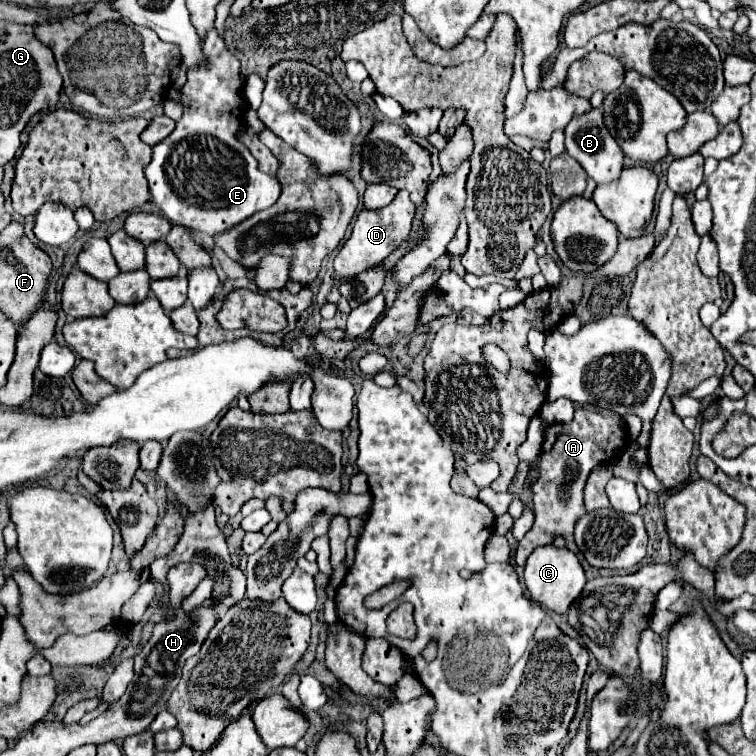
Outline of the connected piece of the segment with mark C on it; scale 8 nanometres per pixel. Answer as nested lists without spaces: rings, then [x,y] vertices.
[[[541,545],[527,557],[523,579],[531,593],[531,599],[555,613],[567,613],[571,601],[579,597],[579,593],[587,583],[577,555],[567,547],[555,547],[555,545]]]

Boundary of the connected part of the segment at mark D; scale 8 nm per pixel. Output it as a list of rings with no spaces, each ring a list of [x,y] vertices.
[[[405,189],[399,191],[397,197],[393,199],[393,203],[389,203],[383,209],[375,209],[375,211],[363,209],[355,219],[349,241],[343,245],[343,249],[335,257],[335,271],[341,277],[353,277],[353,275],[367,271],[369,267],[383,263],[399,247],[399,243],[403,243],[407,239],[407,235],[411,231],[413,215],[415,215],[415,205],[411,203],[409,193]]]

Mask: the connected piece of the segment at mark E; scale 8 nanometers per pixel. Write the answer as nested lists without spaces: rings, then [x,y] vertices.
[[[211,29],[205,37],[203,57],[205,61],[201,65],[193,65],[187,69],[187,83],[181,87],[183,117],[177,121],[175,131],[167,139],[163,139],[163,143],[153,147],[153,159],[145,167],[145,177],[149,181],[149,191],[155,205],[171,223],[183,225],[191,231],[217,235],[249,219],[253,213],[275,205],[279,199],[279,181],[271,175],[261,173],[251,151],[237,139],[237,133],[243,129],[247,111],[247,101],[243,97],[241,63],[225,47],[215,29]]]

